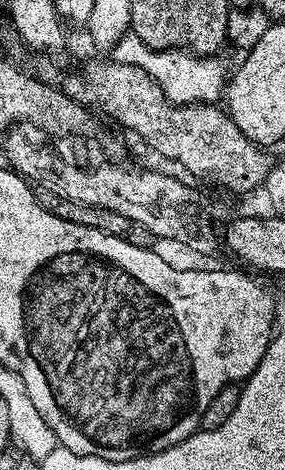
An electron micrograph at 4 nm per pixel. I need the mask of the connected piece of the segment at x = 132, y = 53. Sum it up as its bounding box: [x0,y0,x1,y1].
[111,33,227,105]

